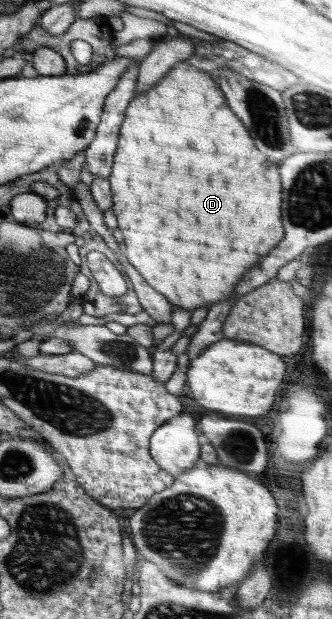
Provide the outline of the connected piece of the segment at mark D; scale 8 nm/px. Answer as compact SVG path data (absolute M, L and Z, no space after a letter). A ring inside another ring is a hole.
M184 61L171 68L164 79L159 80L145 95L132 99L127 108L127 117L121 125L119 135L119 147L114 155L108 180L112 191L112 210L118 221L118 228L123 234L123 243L127 245L126 253L129 263L141 274L141 277L157 293L164 295L172 307L193 312L204 305L209 308L217 301L229 299L239 279L247 273L249 267L253 267L261 257L269 255L269 251L283 239L283 223L281 223L281 181L277 173L277 165L265 159L249 137L247 129L239 123L239 119L229 111L223 91L213 83L213 79L207 73L197 69Z

